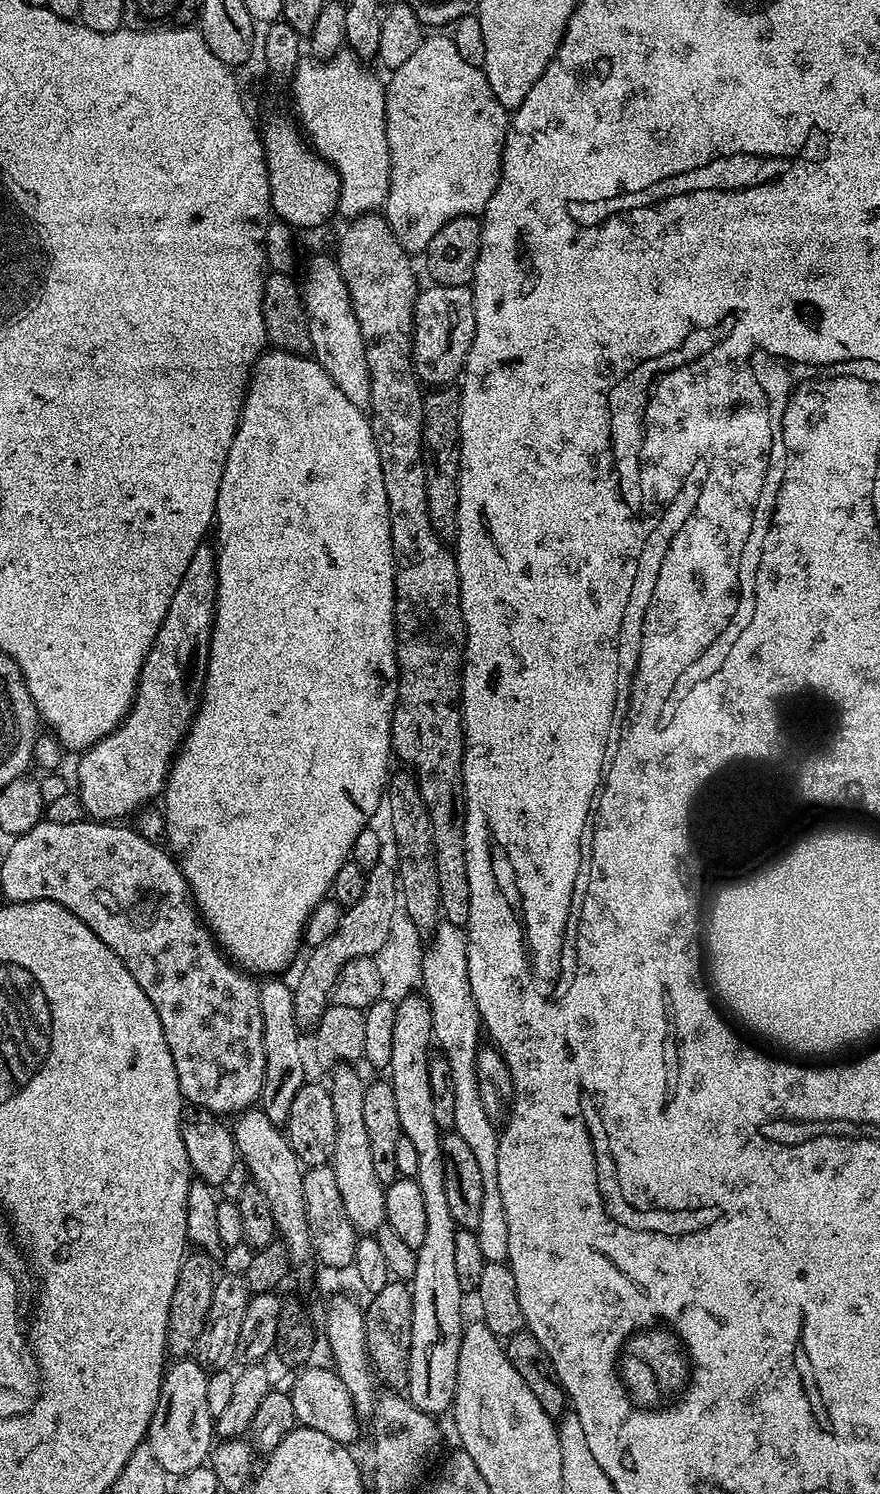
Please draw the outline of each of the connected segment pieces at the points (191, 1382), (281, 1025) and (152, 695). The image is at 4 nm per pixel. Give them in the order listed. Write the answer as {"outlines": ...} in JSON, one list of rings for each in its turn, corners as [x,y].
{"outlines":[[[[194,1358],[177,1359],[164,1373],[158,1406],[148,1427],[146,1442],[169,1477],[179,1478],[190,1470],[203,1467],[209,1459],[214,1445],[215,1423],[208,1408],[208,1377],[204,1366]]],[[[268,978],[260,984],[260,1001],[262,1002],[262,1034],[266,1050],[266,1074],[262,1082],[262,1094],[258,1101],[261,1112],[270,1118],[270,1122],[284,1126],[290,1118],[290,1106],[298,1090],[306,1082],[304,1076],[304,1052],[300,1049],[301,1025],[296,1023],[294,1014],[293,985],[284,978]]],[[[208,542],[200,544],[198,550],[194,550],[194,558],[190,558],[190,566],[186,566],[186,574],[182,574],[182,582],[178,582],[178,590],[174,590],[174,598],[170,598],[170,610],[166,610],[166,618],[150,646],[138,678],[136,697],[132,699],[127,716],[109,736],[99,740],[93,748],[87,749],[79,757],[81,760],[76,768],[74,784],[85,813],[93,821],[116,822],[124,818],[120,816],[132,816],[151,805],[154,801],[152,799],[155,796],[157,799],[164,791],[172,760],[180,751],[180,743],[188,733],[192,719],[196,717],[200,695],[204,692],[212,628],[216,625],[216,595],[220,585],[216,573],[216,554],[217,549]]]]}

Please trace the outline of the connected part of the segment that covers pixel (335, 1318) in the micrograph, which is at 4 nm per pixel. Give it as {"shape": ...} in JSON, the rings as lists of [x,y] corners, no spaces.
{"shape":[[[348,1294],[333,1295],[327,1302],[328,1309],[324,1312],[324,1326],[322,1333],[330,1340],[334,1360],[332,1368],[342,1378],[346,1390],[350,1390],[350,1398],[356,1407],[356,1415],[361,1418],[368,1418],[373,1415],[373,1408],[376,1405],[378,1389],[372,1385],[374,1372],[372,1361],[368,1359],[368,1343],[366,1342],[366,1326],[364,1325],[365,1309],[360,1308],[355,1299]]]}

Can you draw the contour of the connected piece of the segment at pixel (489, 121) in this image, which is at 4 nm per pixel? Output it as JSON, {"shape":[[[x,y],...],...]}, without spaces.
{"shape":[[[425,35],[410,58],[390,72],[386,80],[386,142],[390,146],[390,186],[382,215],[409,254],[428,251],[430,238],[459,216],[479,217],[500,181],[504,139],[508,137],[509,109],[494,98],[484,69],[470,66],[458,54],[451,35]]]}

